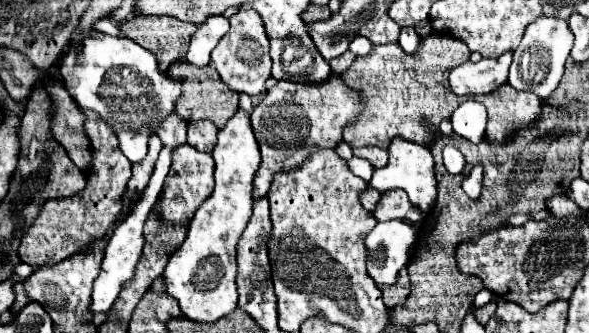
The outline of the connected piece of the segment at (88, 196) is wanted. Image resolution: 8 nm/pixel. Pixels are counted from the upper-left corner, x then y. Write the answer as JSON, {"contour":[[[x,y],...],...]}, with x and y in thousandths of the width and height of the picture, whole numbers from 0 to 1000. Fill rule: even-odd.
{"contour":[[[148,333],[148,369],[144,393],[154,417],[154,447],[161,453],[161,477],[154,495],[154,526],[148,526],[148,562],[141,580],[107,598],[83,598],[59,658],[59,670],[49,682],[46,706],[39,712],[39,730],[32,742],[39,790],[49,790],[56,802],[70,796],[90,796],[100,790],[110,766],[127,760],[154,718],[175,712],[175,694],[195,664],[205,628],[205,592],[216,562],[216,538],[222,532],[222,483],[205,459],[199,441],[195,399],[182,369],[171,369],[168,351],[161,351],[154,333]]]}

